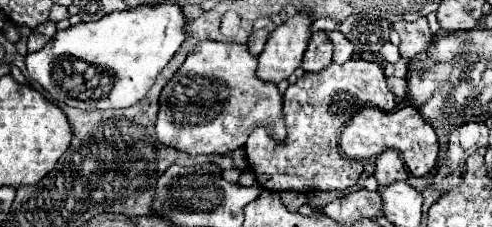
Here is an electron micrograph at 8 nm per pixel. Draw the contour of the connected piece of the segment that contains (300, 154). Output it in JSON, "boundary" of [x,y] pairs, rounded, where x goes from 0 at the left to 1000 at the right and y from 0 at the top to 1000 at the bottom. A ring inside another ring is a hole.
{"boundary":[[[711,260],[699,286],[675,278],[663,313],[650,322],[618,322],[598,374],[589,374],[577,410],[577,480],[573,524],[581,551],[581,612],[569,630],[545,586],[541,559],[516,559],[504,621],[500,621],[500,700],[508,744],[520,771],[520,797],[545,833],[545,841],[606,841],[606,850],[634,850],[634,841],[699,841],[707,824],[720,824],[728,780],[736,771],[736,709],[703,692],[695,648],[687,639],[695,568],[715,533],[715,515],[728,498],[732,471],[760,463],[776,489],[797,489],[805,471],[801,419],[785,374],[780,295],[764,269],[740,269],[740,260]]]}

